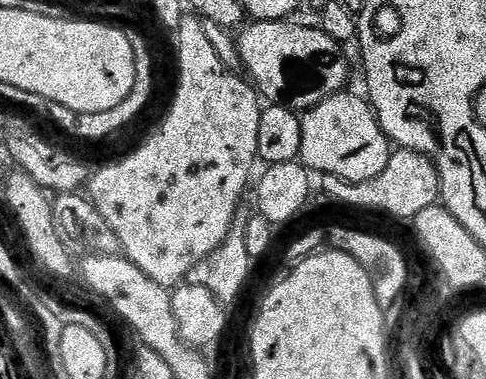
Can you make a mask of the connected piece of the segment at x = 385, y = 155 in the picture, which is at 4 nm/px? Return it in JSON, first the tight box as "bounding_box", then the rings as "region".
{"bounding_box":[301,90,393,184],"region":[[[347,90],[339,92],[302,113],[301,163],[312,173],[360,184],[377,178],[377,174],[385,170],[393,145],[379,125],[379,117],[370,103],[362,95],[350,96],[349,93]]]}

